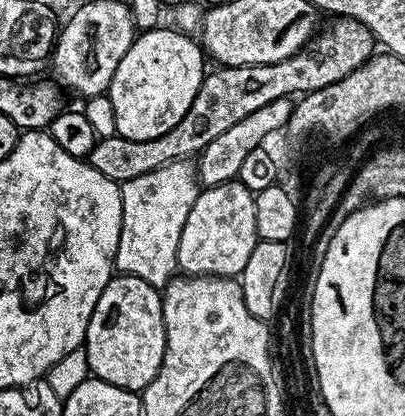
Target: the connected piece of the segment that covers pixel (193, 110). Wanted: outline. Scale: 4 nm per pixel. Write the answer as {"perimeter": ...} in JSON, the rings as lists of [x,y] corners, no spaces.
{"perimeter":[[[332,17],[327,21],[329,23],[325,27],[323,24],[301,51],[294,53],[294,57],[290,57],[286,61],[274,61],[266,65],[242,65],[241,67],[217,66],[216,71],[209,70],[204,76],[198,93],[194,93],[194,101],[190,101],[190,109],[186,109],[186,117],[182,117],[182,121],[178,121],[178,125],[174,125],[174,129],[170,129],[170,133],[162,133],[162,137],[150,141],[130,141],[118,134],[97,138],[94,149],[86,157],[86,162],[94,169],[98,169],[98,173],[110,177],[110,181],[115,183],[134,181],[134,177],[142,177],[142,173],[150,173],[167,163],[188,161],[199,156],[200,151],[206,149],[206,145],[210,145],[210,141],[214,141],[214,137],[222,137],[222,133],[226,133],[226,129],[238,125],[238,121],[250,117],[250,113],[262,109],[262,105],[266,105],[270,101],[295,96],[295,91],[300,91],[299,93],[317,91],[326,85],[334,85],[334,81],[342,81],[342,77],[354,73],[354,69],[358,69],[365,61],[372,58],[374,40],[370,29],[366,29],[366,25],[362,25],[358,21],[343,17]]]}

